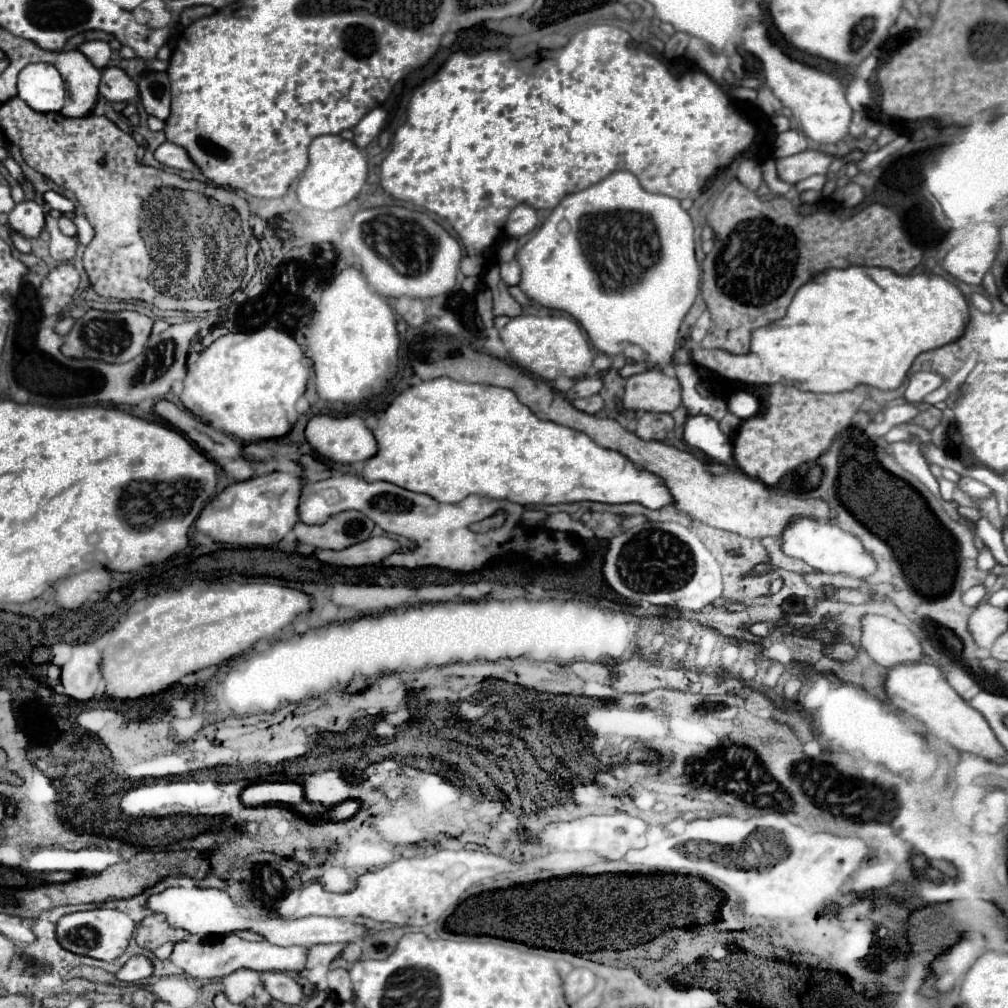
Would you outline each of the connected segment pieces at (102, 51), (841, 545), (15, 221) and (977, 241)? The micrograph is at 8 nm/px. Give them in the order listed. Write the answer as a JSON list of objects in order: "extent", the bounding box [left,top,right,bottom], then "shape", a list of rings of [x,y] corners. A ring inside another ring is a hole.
[{"extent":[79,41,111,69],"shape":[[[87,41],[87,43],[79,45],[79,49],[91,59],[91,63],[93,63],[97,69],[103,69],[103,67],[109,63],[111,47],[109,47],[109,43],[105,43],[105,41]]]},{"extent":[779,519,875,577],"shape":[[[793,519],[789,527],[779,537],[783,553],[789,557],[805,561],[815,571],[823,573],[847,573],[851,577],[867,577],[875,571],[875,561],[869,553],[865,553],[859,539],[853,535],[841,531],[837,525],[831,525],[829,521],[817,521],[817,519]]]},{"extent":[9,201,45,239],"shape":[[[21,201],[9,213],[9,229],[13,233],[21,233],[29,239],[37,239],[45,229],[45,213],[43,207],[35,201]]]},{"extent":[943,223,999,285],"shape":[[[979,223],[969,235],[953,247],[943,259],[943,269],[955,279],[981,285],[999,251],[999,229],[991,223]]]}]

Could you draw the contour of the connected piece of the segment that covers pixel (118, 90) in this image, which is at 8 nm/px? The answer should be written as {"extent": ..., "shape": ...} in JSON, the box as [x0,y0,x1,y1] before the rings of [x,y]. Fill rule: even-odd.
{"extent":[99,67,137,101],"shape":[[[105,67],[99,95],[109,101],[133,101],[137,99],[137,83],[121,67]]]}

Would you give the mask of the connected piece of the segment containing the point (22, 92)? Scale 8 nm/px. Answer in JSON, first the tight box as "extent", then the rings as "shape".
{"extent":[17,63,67,113],"shape":[[[31,63],[23,67],[17,89],[17,95],[37,113],[61,111],[67,97],[59,71],[47,63]]]}

